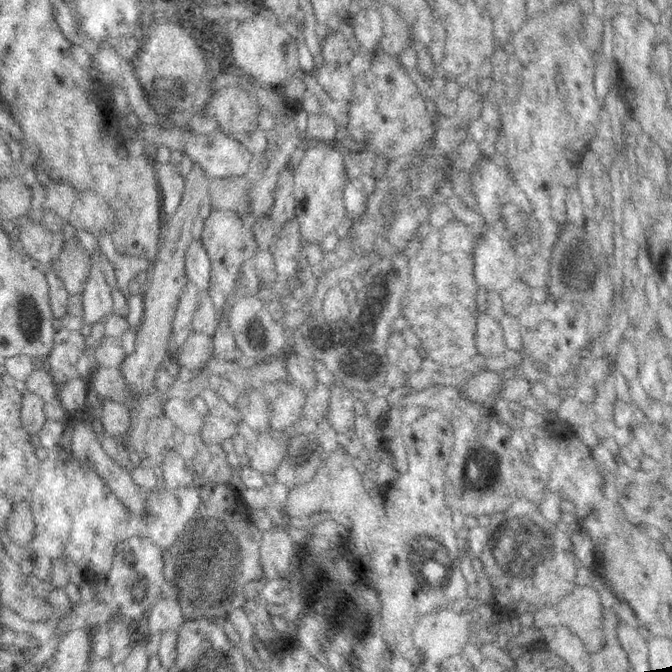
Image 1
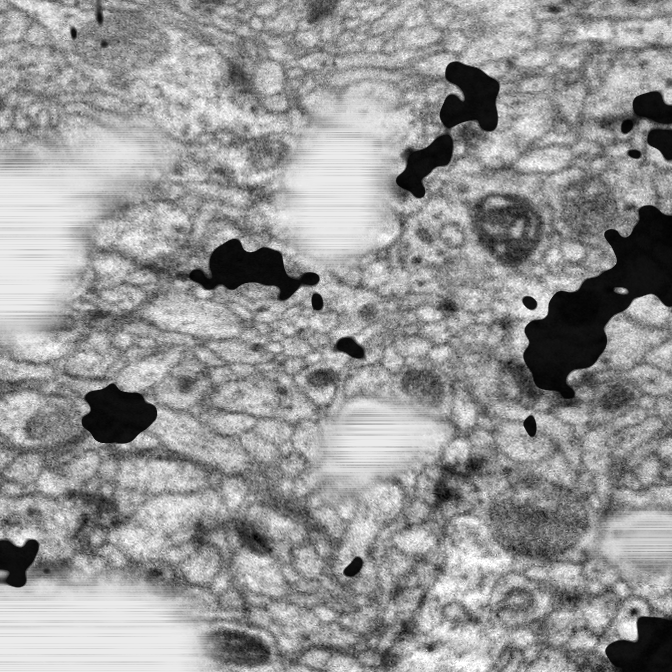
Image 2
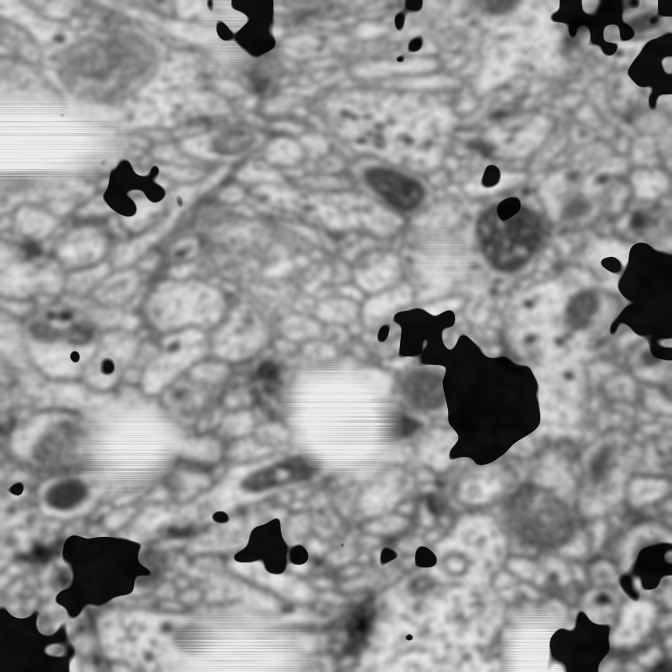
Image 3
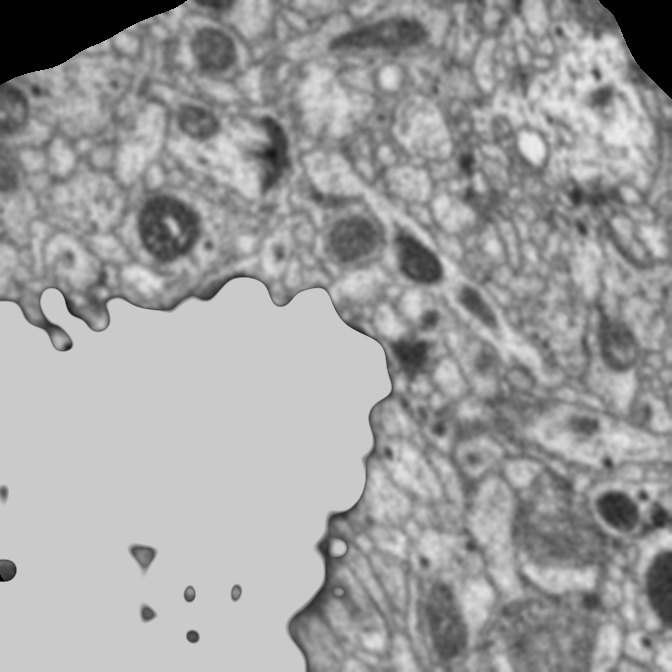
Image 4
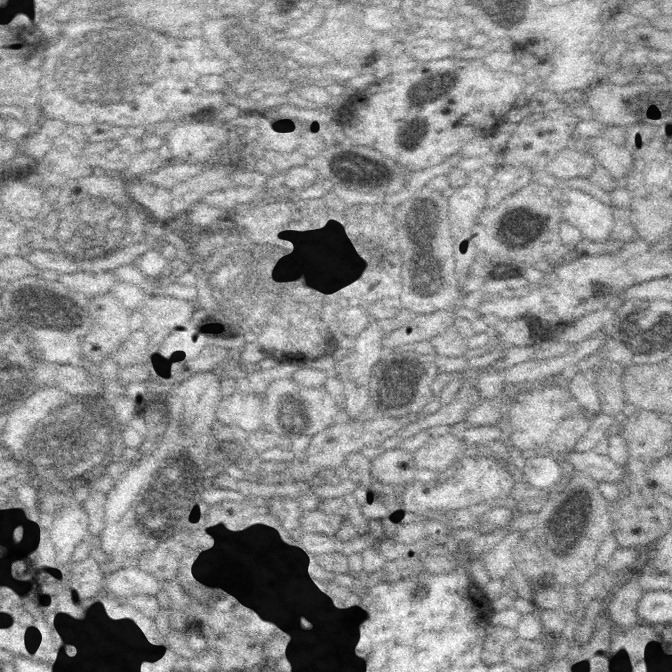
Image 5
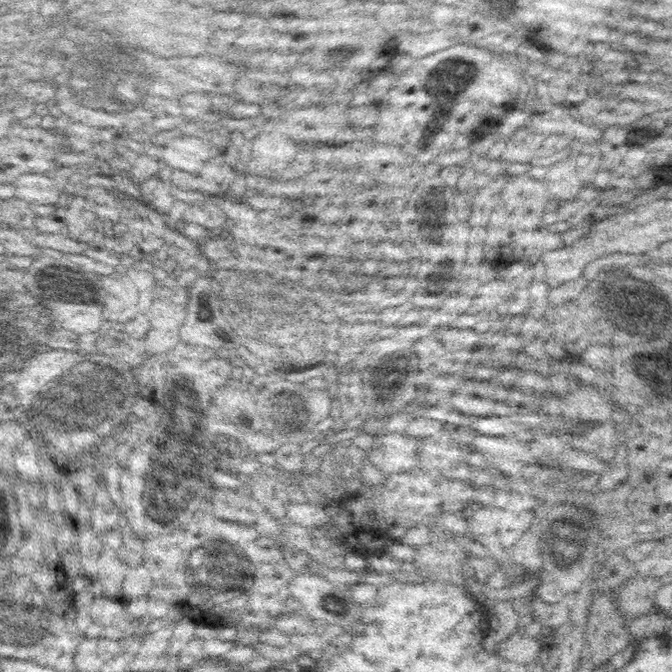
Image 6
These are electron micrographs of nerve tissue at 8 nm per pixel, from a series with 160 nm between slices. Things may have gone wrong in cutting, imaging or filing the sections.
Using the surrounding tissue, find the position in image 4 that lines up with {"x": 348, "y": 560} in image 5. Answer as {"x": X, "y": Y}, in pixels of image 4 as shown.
{"x": 536, "y": 224}

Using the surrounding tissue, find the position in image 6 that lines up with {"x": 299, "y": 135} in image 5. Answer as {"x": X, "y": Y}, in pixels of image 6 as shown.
{"x": 298, "y": 155}

